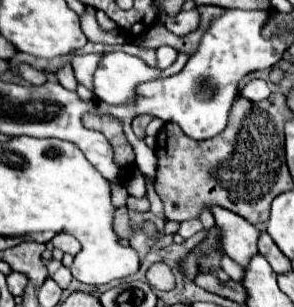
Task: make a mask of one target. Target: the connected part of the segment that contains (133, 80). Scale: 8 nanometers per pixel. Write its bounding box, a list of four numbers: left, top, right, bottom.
[93,51,189,105]

